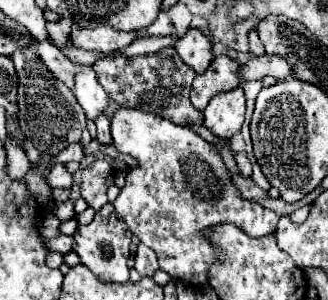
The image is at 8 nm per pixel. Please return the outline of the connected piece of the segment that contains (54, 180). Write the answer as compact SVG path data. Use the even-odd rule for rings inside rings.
M57 164L52 168L47 183L51 188L70 188L73 184L72 174L66 170L64 164Z

